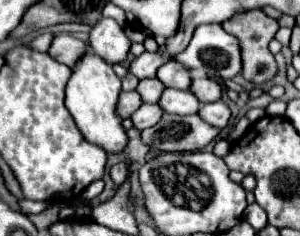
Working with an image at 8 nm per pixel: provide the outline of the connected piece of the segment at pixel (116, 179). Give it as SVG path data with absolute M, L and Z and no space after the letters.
M124 162L114 164L114 166L110 168L110 178L112 178L112 182L114 182L116 186L120 186L120 184L124 182L126 174L128 174L128 170L126 170L126 164L124 164Z

